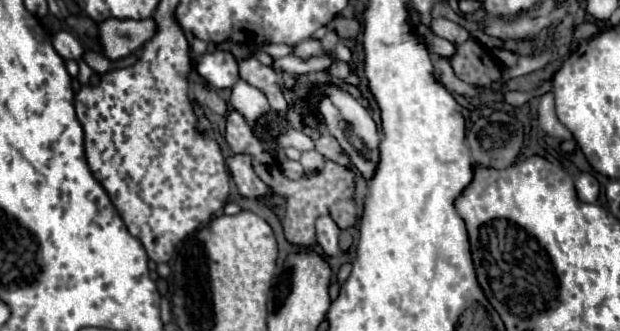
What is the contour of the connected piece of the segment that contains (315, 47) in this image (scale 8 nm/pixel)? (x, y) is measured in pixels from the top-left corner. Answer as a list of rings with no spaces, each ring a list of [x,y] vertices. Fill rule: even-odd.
[[[307,38],[299,44],[293,46],[293,52],[295,56],[303,58],[303,60],[309,60],[311,56],[331,56],[331,52],[325,52],[323,46],[321,46],[321,40],[315,40],[315,38]]]

